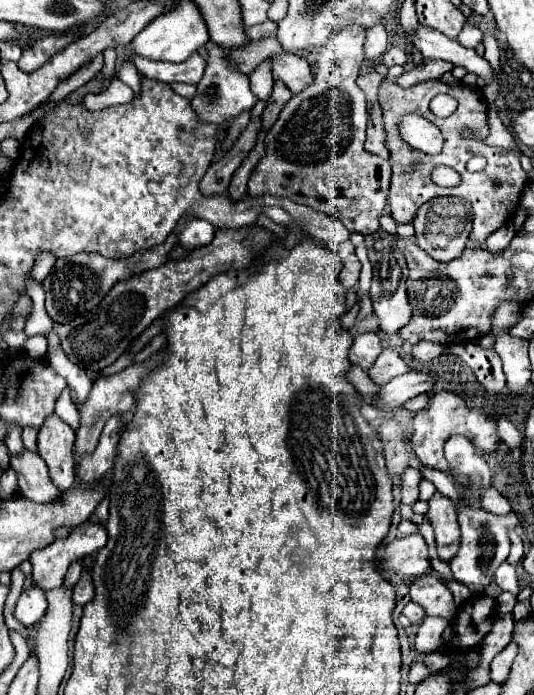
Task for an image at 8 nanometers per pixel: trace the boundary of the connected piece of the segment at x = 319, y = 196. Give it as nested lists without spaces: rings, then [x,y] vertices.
[[[351,25],[349,29],[341,29],[341,33],[333,33],[323,49],[315,57],[313,65],[313,83],[305,87],[301,93],[293,95],[291,101],[283,107],[277,123],[265,137],[267,153],[253,169],[249,179],[249,195],[283,195],[295,203],[307,205],[315,211],[337,217],[351,233],[375,233],[379,229],[379,215],[387,205],[389,181],[391,181],[391,163],[381,159],[375,153],[365,151],[365,127],[367,127],[367,103],[365,93],[357,85],[357,77],[361,75],[361,53],[365,43],[365,29]]]

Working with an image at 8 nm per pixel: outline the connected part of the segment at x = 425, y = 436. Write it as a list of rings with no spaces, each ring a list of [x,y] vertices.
[[[439,391],[431,397],[431,403],[427,405],[427,409],[421,409],[415,413],[415,417],[411,421],[413,433],[411,433],[409,445],[423,465],[449,473],[449,465],[445,465],[445,457],[443,457],[443,443],[451,435],[463,435],[469,441],[473,441],[477,451],[493,451],[499,443],[499,435],[497,435],[495,427],[497,427],[495,421],[489,419],[487,413],[477,411],[477,409],[469,409],[463,397],[459,397],[451,391]]]

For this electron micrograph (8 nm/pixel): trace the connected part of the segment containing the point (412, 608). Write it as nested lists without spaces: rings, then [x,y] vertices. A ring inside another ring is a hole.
[[[409,601],[409,603],[405,605],[405,609],[403,609],[403,615],[405,615],[405,617],[409,617],[413,623],[421,623],[421,621],[423,621],[423,617],[425,617],[425,611],[421,609],[421,605],[417,605],[417,603]]]

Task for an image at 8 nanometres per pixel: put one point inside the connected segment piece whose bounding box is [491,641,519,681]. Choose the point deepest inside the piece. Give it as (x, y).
(500, 666)

